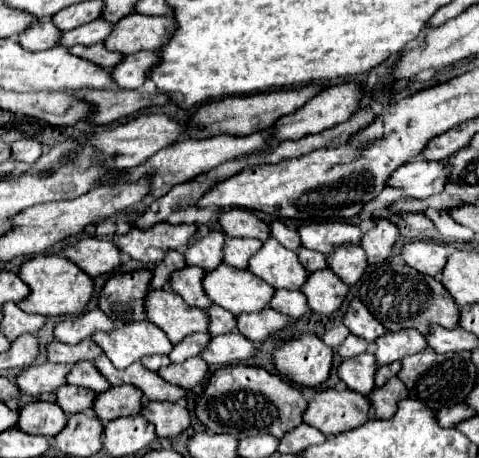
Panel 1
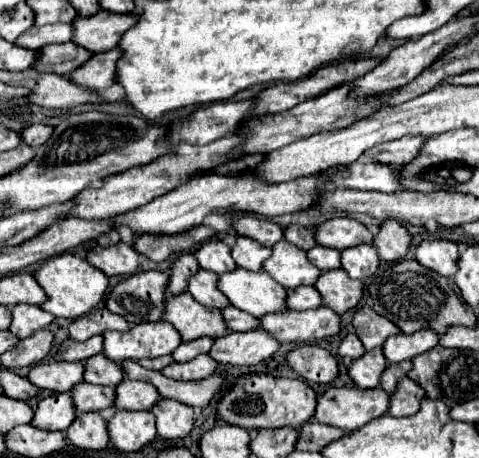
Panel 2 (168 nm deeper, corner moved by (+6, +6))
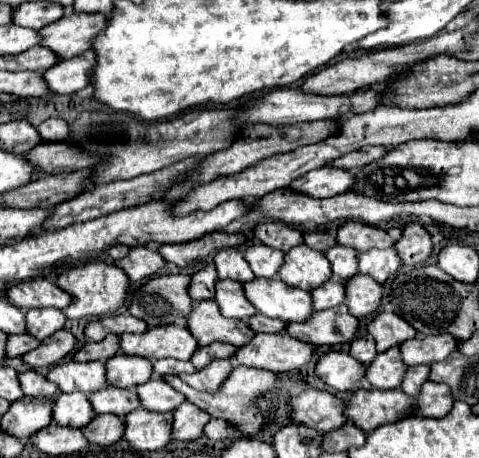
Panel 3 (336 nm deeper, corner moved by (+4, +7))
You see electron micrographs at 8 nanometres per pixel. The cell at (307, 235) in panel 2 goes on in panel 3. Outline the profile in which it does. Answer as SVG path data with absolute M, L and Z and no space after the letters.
M312 231L312 233L304 233L304 243L316 251L326 251L330 247L336 245L334 235L330 235L328 231Z

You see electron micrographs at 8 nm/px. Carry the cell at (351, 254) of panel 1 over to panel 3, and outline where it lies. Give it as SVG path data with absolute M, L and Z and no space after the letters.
M370 249L366 253L360 253L358 259L360 273L370 275L380 283L390 279L402 267L402 259L398 257L396 249Z

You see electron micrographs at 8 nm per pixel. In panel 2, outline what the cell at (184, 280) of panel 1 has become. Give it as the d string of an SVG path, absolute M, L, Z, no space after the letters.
M196 270L196 274L192 274L192 278L188 278L188 286L186 292L190 292L200 304L210 306L210 308L224 308L228 306L228 298L224 298L224 294L216 288L216 274L212 274L210 270Z

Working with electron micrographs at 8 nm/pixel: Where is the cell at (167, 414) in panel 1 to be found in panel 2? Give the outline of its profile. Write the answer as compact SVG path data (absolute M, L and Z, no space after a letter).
M176 400L156 402L156 406L152 406L152 414L156 416L158 436L166 440L184 438L194 426L194 410Z

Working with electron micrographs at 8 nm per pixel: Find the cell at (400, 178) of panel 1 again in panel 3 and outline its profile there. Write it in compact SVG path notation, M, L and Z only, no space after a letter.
M322 167L304 173L302 177L298 177L298 181L290 183L288 189L314 199L322 199L322 197L334 197L338 193L346 193L354 185L354 181L356 181L354 175L346 169Z

